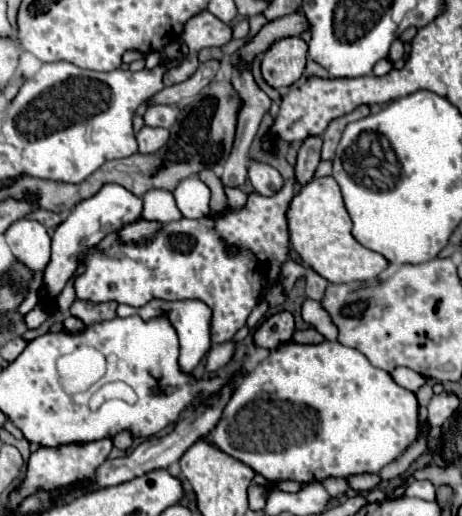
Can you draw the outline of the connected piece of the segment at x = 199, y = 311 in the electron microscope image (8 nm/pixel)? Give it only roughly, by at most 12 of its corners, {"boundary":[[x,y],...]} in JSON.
{"boundary":[[199,299],[145,307],[119,305],[117,315],[165,317],[173,323],[187,375],[211,349],[211,315]]}

